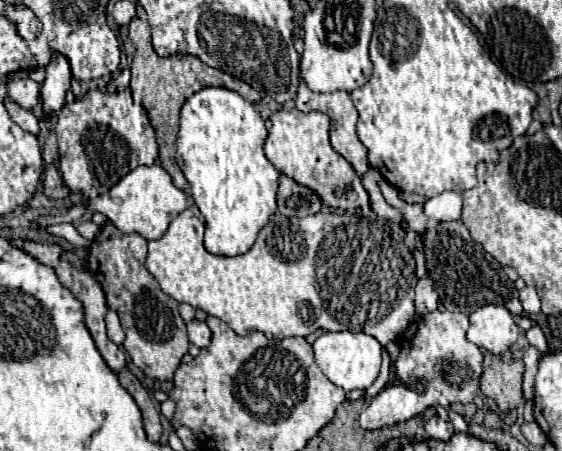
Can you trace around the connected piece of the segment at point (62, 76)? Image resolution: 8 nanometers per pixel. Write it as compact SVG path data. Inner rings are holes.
M54 53L52 61L46 67L46 79L42 83L40 95L42 95L42 113L44 119L50 119L54 113L58 113L64 107L66 91L70 89L70 65L66 57Z

